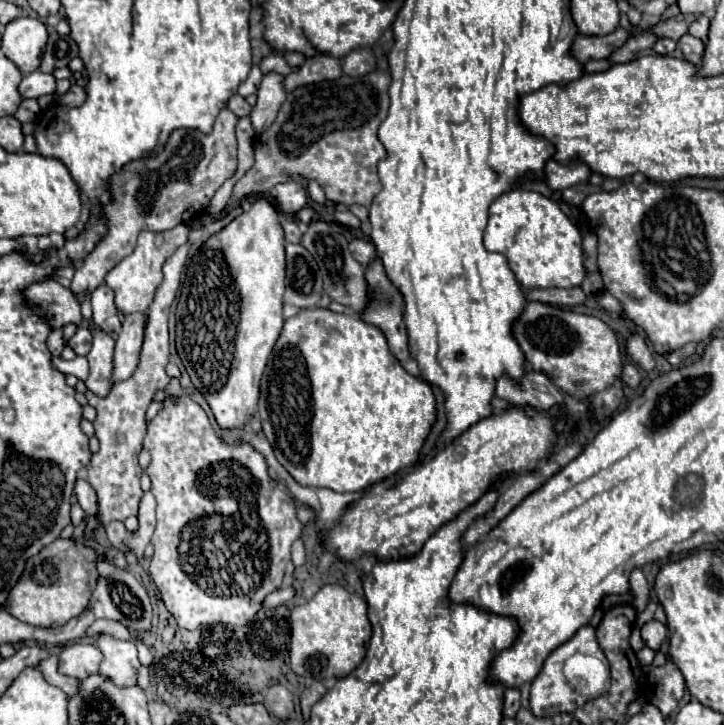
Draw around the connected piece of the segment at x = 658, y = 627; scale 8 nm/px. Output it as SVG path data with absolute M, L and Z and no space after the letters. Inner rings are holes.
M650 620L642 626L642 640L648 648L658 650L666 638L666 626L658 620Z

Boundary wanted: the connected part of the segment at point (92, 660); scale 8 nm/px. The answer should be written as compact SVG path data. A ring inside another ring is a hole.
M76 642L66 646L60 652L60 666L58 672L84 680L92 674L98 674L98 666L102 662L102 652L94 646L94 644L86 644L86 642Z

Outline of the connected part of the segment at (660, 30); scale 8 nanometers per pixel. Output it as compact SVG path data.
M678 14L678 16L670 18L670 20L664 20L664 22L656 24L656 26L652 28L652 32L658 34L658 36L664 36L664 38L680 40L680 38L688 32L688 26L690 26L694 20L698 20L698 18L700 18L698 14Z

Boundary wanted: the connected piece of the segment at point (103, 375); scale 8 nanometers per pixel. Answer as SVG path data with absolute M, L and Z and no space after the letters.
M92 330L92 350L86 356L90 362L90 374L86 378L86 388L96 396L108 396L112 388L112 358L114 358L114 338L104 330Z

